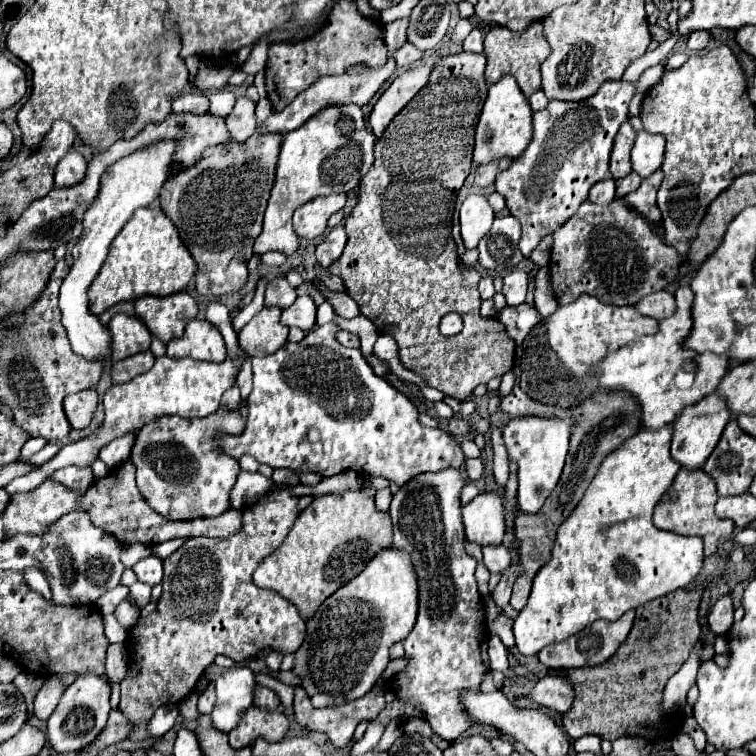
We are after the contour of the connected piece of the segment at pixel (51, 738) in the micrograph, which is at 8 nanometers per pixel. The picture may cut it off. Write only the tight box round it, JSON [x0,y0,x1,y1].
[48,675,110,755]

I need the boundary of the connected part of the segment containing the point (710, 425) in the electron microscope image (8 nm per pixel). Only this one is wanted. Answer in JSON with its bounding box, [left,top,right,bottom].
[672,395,730,469]

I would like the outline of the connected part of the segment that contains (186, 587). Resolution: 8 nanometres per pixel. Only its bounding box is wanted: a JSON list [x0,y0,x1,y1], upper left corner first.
[120,485,304,741]

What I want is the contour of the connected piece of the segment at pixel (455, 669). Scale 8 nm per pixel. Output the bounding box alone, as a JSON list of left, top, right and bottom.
[378,469,490,741]

